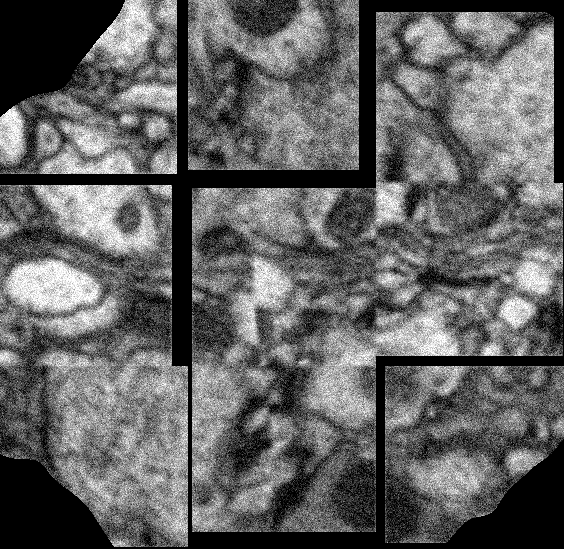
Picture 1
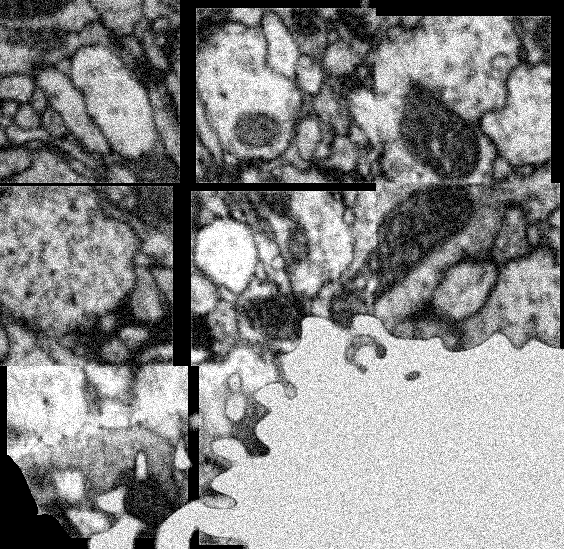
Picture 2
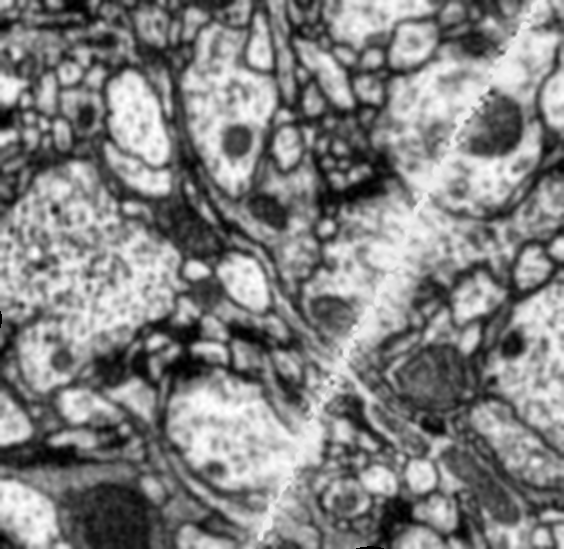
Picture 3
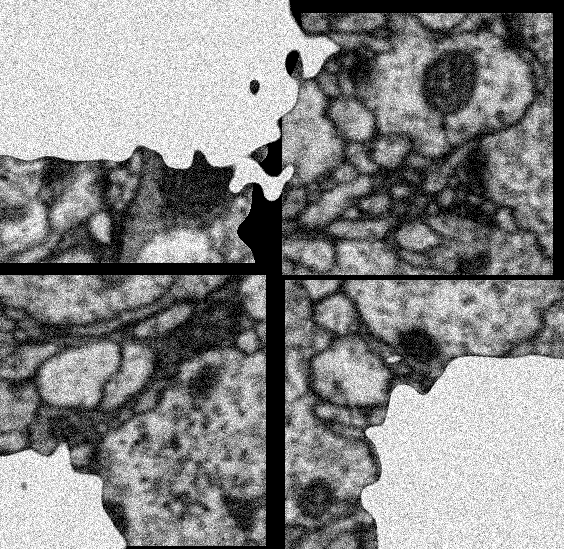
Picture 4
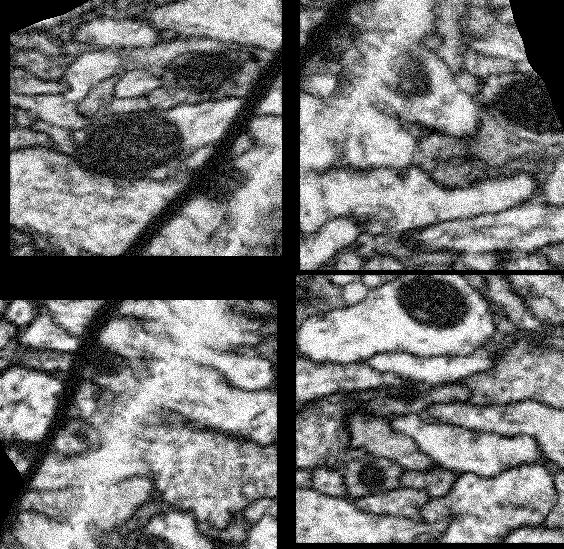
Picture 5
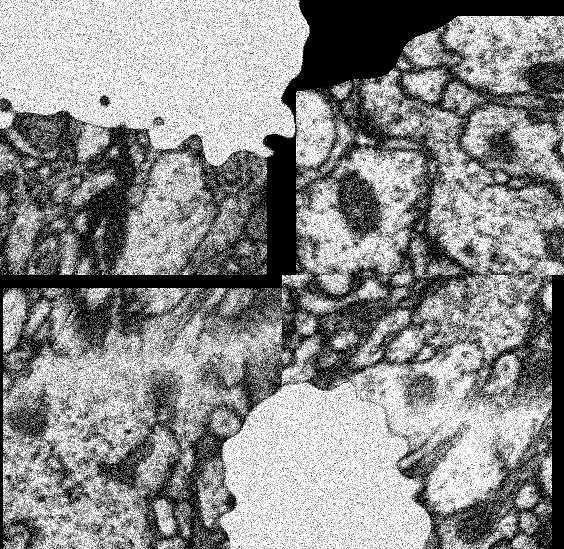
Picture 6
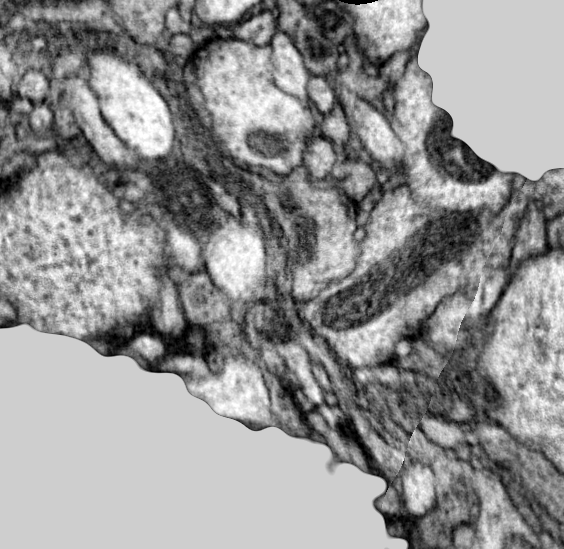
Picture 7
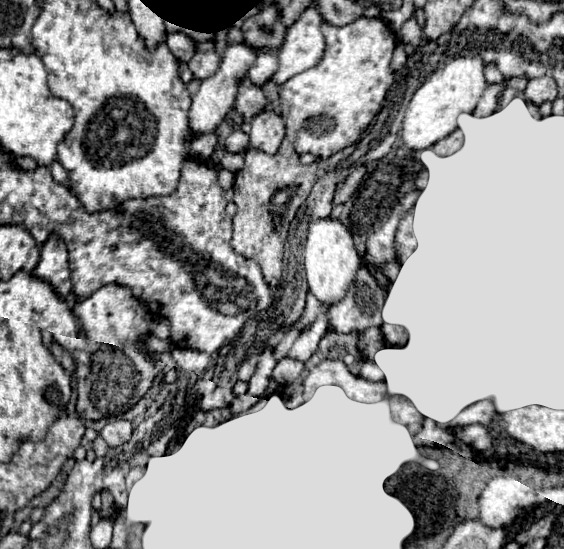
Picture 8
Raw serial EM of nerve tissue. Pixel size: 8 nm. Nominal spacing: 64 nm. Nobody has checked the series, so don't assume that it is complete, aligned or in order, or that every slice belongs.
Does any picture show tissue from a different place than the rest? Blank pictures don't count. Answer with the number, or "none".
5

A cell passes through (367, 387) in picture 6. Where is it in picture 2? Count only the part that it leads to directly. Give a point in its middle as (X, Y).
(253, 110)

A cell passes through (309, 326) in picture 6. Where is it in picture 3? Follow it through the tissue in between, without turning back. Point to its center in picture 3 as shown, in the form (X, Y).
(347, 57)

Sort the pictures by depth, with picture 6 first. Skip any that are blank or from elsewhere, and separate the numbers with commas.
6, 4, 3, 1, 8, 7, 2

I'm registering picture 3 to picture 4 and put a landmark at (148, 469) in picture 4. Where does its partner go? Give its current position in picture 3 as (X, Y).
(65, 215)

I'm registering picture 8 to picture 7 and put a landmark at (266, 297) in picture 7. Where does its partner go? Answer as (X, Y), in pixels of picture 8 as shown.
(304, 287)

